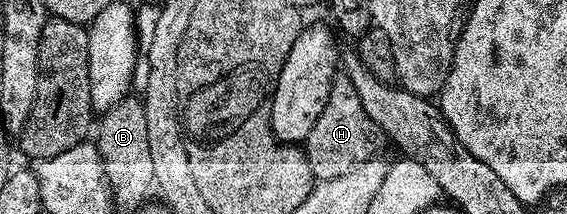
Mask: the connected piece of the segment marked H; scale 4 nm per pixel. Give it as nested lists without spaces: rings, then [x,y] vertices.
[[[336,72],[325,111],[321,111],[317,123],[313,123],[313,131],[309,131],[305,142],[309,167],[316,182],[337,179],[353,171],[353,167],[357,167],[362,161],[376,156],[375,137],[377,138],[376,127],[369,115],[365,115],[365,107],[361,107],[361,99],[357,99],[353,83],[346,73]]]

